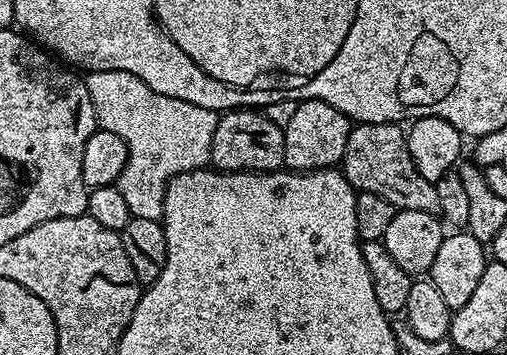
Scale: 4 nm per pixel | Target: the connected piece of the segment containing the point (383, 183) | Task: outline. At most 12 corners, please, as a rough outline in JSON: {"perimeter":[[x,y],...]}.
{"perimeter":[[399,124],[351,126],[340,170],[395,209],[438,215]]}

